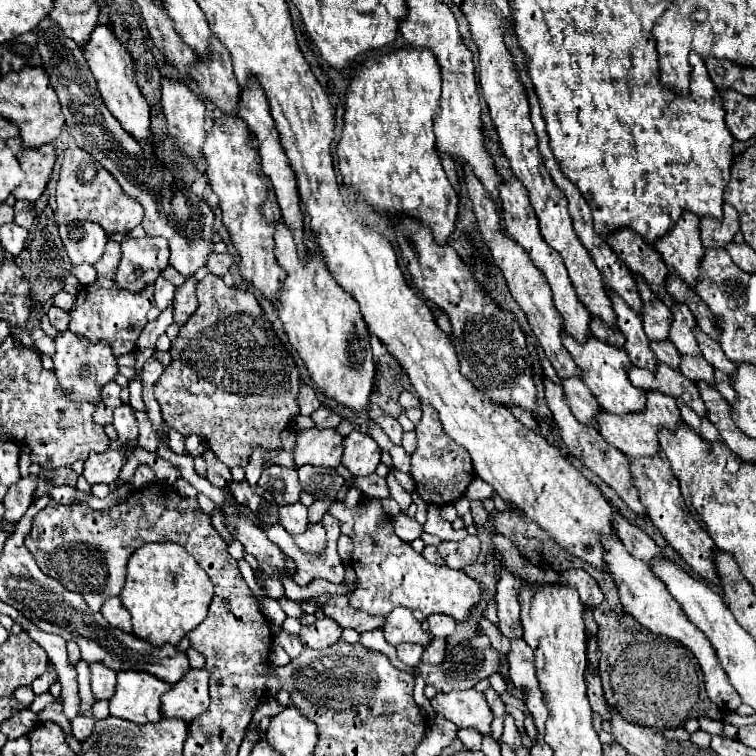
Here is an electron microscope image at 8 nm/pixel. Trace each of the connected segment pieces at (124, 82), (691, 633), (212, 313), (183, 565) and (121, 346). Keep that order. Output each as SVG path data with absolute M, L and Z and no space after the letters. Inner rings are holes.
M98 25L90 37L90 41L84 45L84 57L88 61L88 67L92 75L98 81L100 95L108 107L108 111L120 121L120 125L142 145L152 143L154 135L150 129L150 107L144 99L140 97L140 89L136 85L136 75L134 75L134 61L130 53L122 47L122 43L114 37L114 33L106 25Z
M602 537L600 539L602 543L602 549L604 549L604 563L606 563L606 569L608 573L612 575L616 587L618 587L618 593L620 593L620 603L622 607L636 619L640 621L640 625L644 625L646 629L650 629L652 633L656 635L666 635L670 639L676 639L680 641L684 647L688 647L694 657L698 659L700 663L700 669L704 673L704 683L706 683L706 693L710 697L712 703L716 703L720 709L722 705L728 709L728 711L736 711L742 701L740 697L734 693L732 685L728 685L728 679L724 677L724 669L720 669L720 663L716 661L716 651L712 649L712 645L708 645L708 639L704 637L704 633L700 633L696 629L696 625L688 623L684 613L680 613L680 607L676 605L676 601L672 601L668 589L664 589L662 581L650 571L650 567L644 563L644 561L638 561L634 559L626 547L618 541L618 537Z
M208 273L202 281L198 281L198 301L200 301L200 305L198 305L196 313L188 319L188 323L186 323L184 327L180 327L180 335L178 335L178 339L172 343L172 349L170 349L172 365L166 367L164 373L162 373L162 377L156 381L156 385L154 385L154 397L158 399L158 403L160 403L160 407L162 407L162 417L164 417L164 421L166 421L172 429L176 429L176 431L178 431L180 435L184 435L184 437L186 437L186 435L192 435L192 433L202 435L202 437L208 441L210 449L216 453L216 457L218 457L224 465L228 465L230 469L236 467L236 465L246 467L248 461L250 461L250 455L252 455L252 451L254 451L256 447L260 447L260 449L264 449L264 451L274 451L274 449L280 451L280 449L282 449L280 433L282 433L282 431L298 417L298 413L300 413L300 407L298 407L298 401L296 401L296 399L298 399L298 391L300 391L300 371L298 371L296 363L292 361L292 355L286 351L286 347L282 345L282 341L276 337L276 333L274 333L274 329L272 329L272 325L270 325L266 313L262 311L260 303L256 301L256 297L254 297L250 291L240 291L240 289L236 289L236 287L228 287L228 285L222 281L222 277L216 277L214 273Z
M148 543L136 549L128 561L128 575L120 601L132 615L136 637L152 645L178 645L188 631L204 621L212 595L210 577L184 547L176 543Z
M112 241L106 245L104 257L94 265L98 271L98 281L90 287L86 287L76 301L76 309L70 313L70 331L76 335L86 337L90 343L108 341L112 347L112 353L116 357L132 353L136 347L136 341L146 327L148 319L146 313L154 307L154 295L152 289L146 289L144 293L128 293L120 289L114 281L114 271L118 267L116 257L120 257L120 245L112 245Z

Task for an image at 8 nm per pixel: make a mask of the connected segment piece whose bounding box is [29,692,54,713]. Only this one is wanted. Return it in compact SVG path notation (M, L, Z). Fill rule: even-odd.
M46 692L40 695L35 696L36 699L30 705L30 710L34 713L38 713L45 708L46 705L52 703L54 701L54 697L50 694L50 692Z

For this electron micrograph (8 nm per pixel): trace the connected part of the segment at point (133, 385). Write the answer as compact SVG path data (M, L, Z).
M140 379L130 381L128 389L130 389L130 405L138 411L146 411L146 405L142 401L142 383L140 383Z

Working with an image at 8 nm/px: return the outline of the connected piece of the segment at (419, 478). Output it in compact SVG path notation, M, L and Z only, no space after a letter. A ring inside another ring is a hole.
M422 405L422 419L416 425L418 449L412 453L412 477L416 483L418 495L428 505L448 505L464 495L468 483L474 479L474 469L468 457L468 451L456 445L444 431L438 419L438 413L430 405Z

